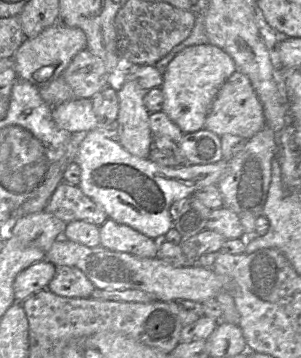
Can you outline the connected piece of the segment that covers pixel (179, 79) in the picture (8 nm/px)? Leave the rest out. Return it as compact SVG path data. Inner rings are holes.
M206 43L184 48L171 60L163 73L160 87L164 95L162 111L183 133L203 129L219 89L234 72L236 65L233 59L216 45Z

